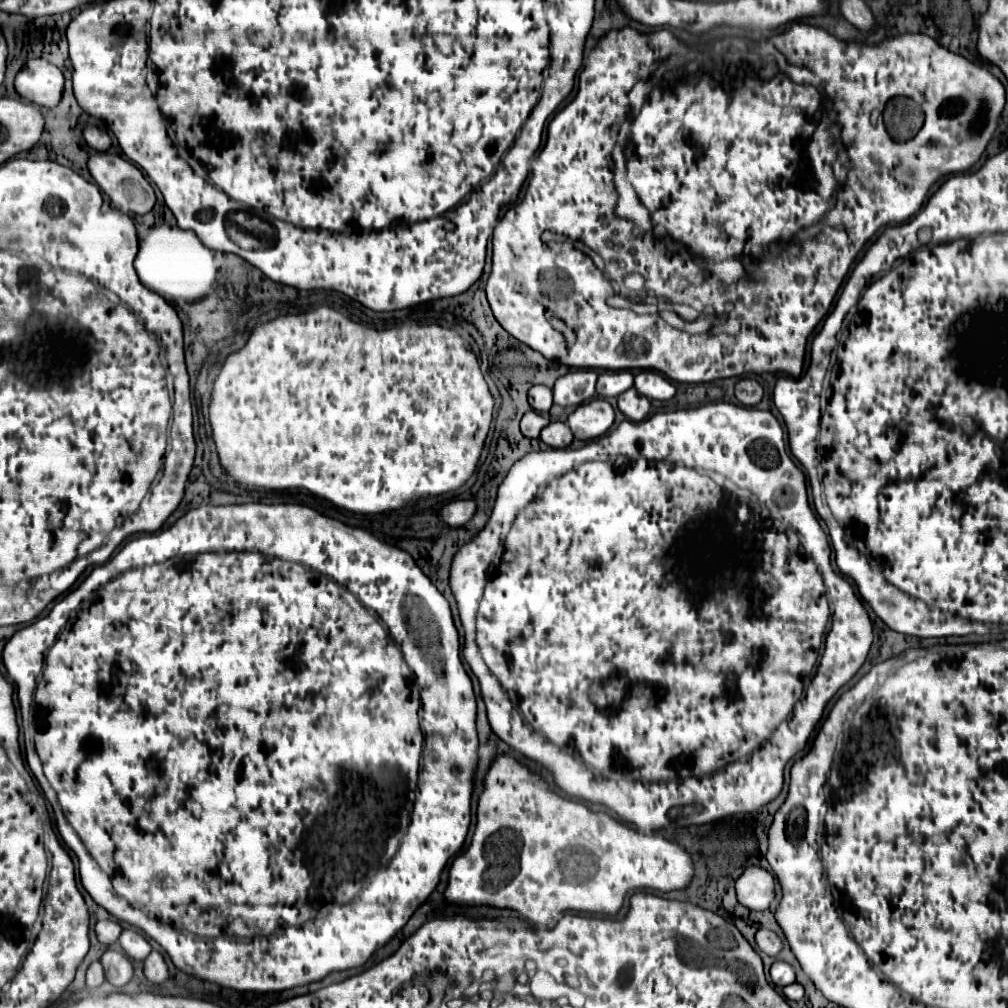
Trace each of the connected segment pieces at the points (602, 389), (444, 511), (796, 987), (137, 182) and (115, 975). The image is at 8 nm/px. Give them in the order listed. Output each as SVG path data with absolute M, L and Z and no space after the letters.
M618 371L618 373L602 373L596 383L596 395L598 397L618 397L626 389L632 387L634 375L628 371Z
M450 501L446 505L442 505L438 509L438 517L450 525L450 527L458 527L464 525L468 521L468 517L472 517L476 511L476 503L474 501Z
M790 983L790 985L786 985L786 987L782 989L782 993L784 993L788 999L792 999L792 1001L800 1001L800 999L804 997L804 987L802 987L800 983Z
M94 153L88 159L88 169L94 177L94 181L98 183L100 189L104 189L104 193L110 197L112 207L122 211L122 213L134 213L134 215L146 215L148 211L152 211L154 203L156 203L156 193L152 189L152 185L148 183L148 179L142 175L142 171L122 159L120 155L112 155L112 153Z
M106 951L100 959L104 973L106 973L106 981L114 987L124 987L130 979L132 979L132 965L128 961L128 957L120 951Z

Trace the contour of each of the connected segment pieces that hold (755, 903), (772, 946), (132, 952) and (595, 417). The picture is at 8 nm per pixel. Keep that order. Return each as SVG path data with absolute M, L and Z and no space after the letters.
M748 867L736 879L736 895L748 909L764 911L774 899L774 877L762 867Z
M758 929L756 945L766 955L778 955L782 949L782 941L778 939L778 935L774 931L768 931L768 929Z
M124 929L118 943L124 949L124 953L136 961L144 961L148 957L148 953L152 951L150 943L140 933L136 933L134 929Z
M592 399L568 417L568 427L576 439L590 441L602 437L614 423L614 409L606 399Z

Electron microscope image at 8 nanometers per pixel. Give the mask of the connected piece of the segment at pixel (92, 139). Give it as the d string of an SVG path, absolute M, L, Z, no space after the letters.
M86 127L84 129L84 139L86 139L86 143L92 147L92 149L96 149L96 151L108 151L108 147L110 147L110 137L108 137L108 133L104 131L104 129L100 129L100 127Z

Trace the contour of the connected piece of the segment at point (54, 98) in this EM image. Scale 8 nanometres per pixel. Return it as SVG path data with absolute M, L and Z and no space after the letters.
M32 59L18 71L14 87L22 99L52 109L60 103L64 75L56 65L44 59Z

